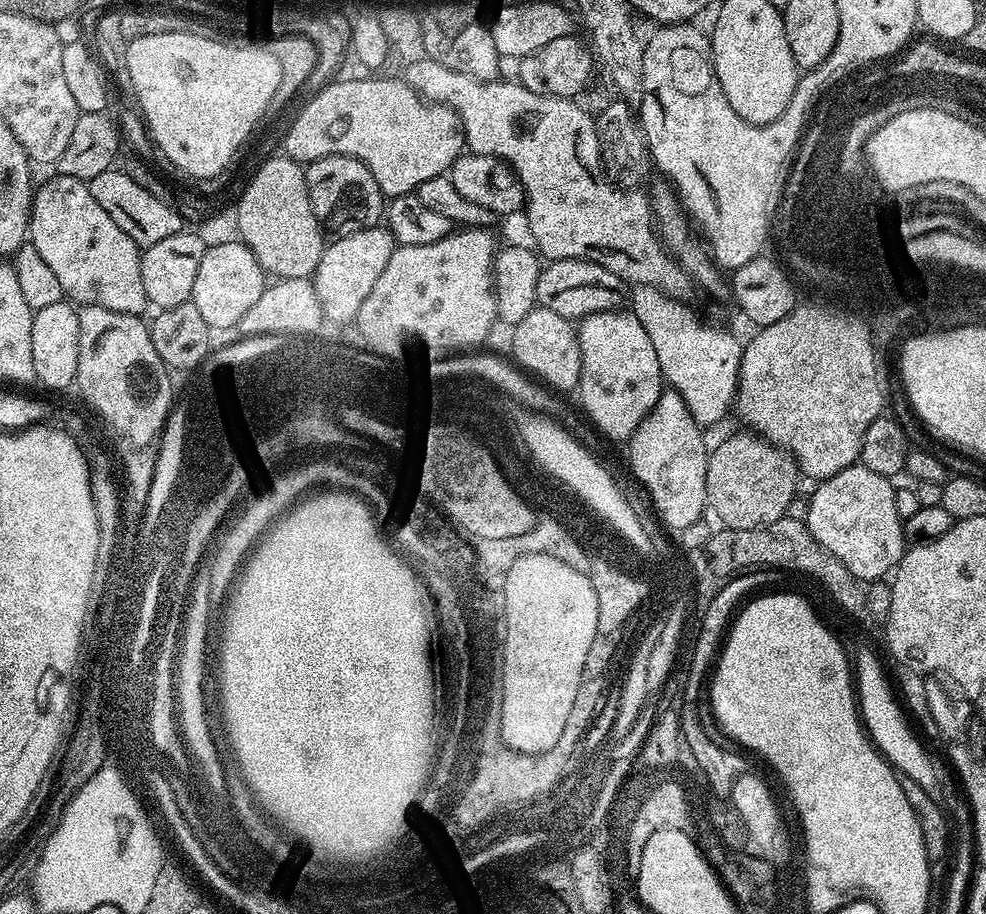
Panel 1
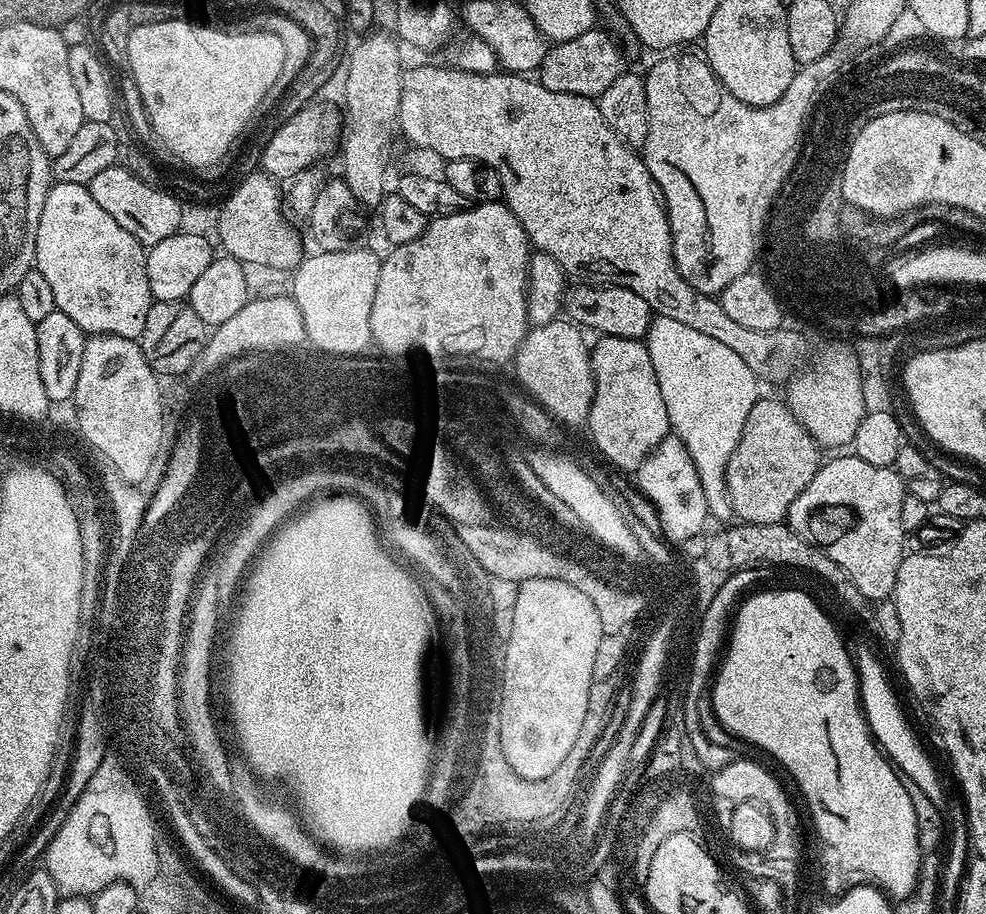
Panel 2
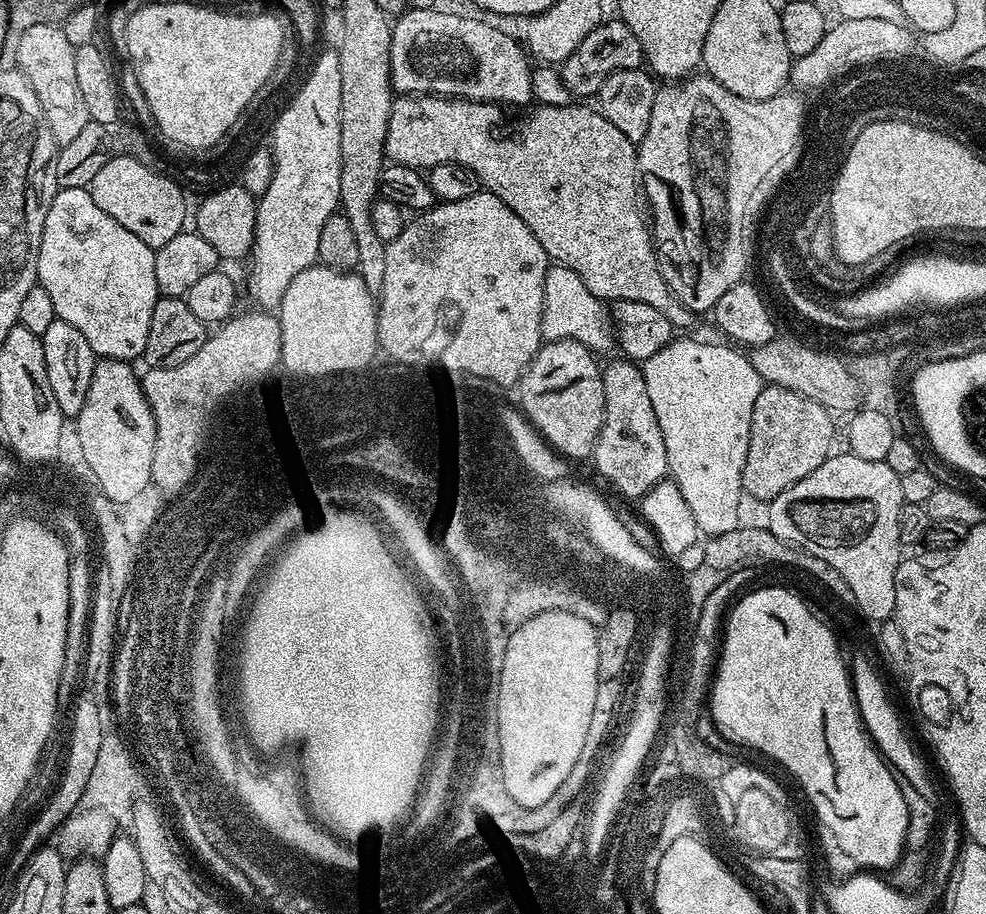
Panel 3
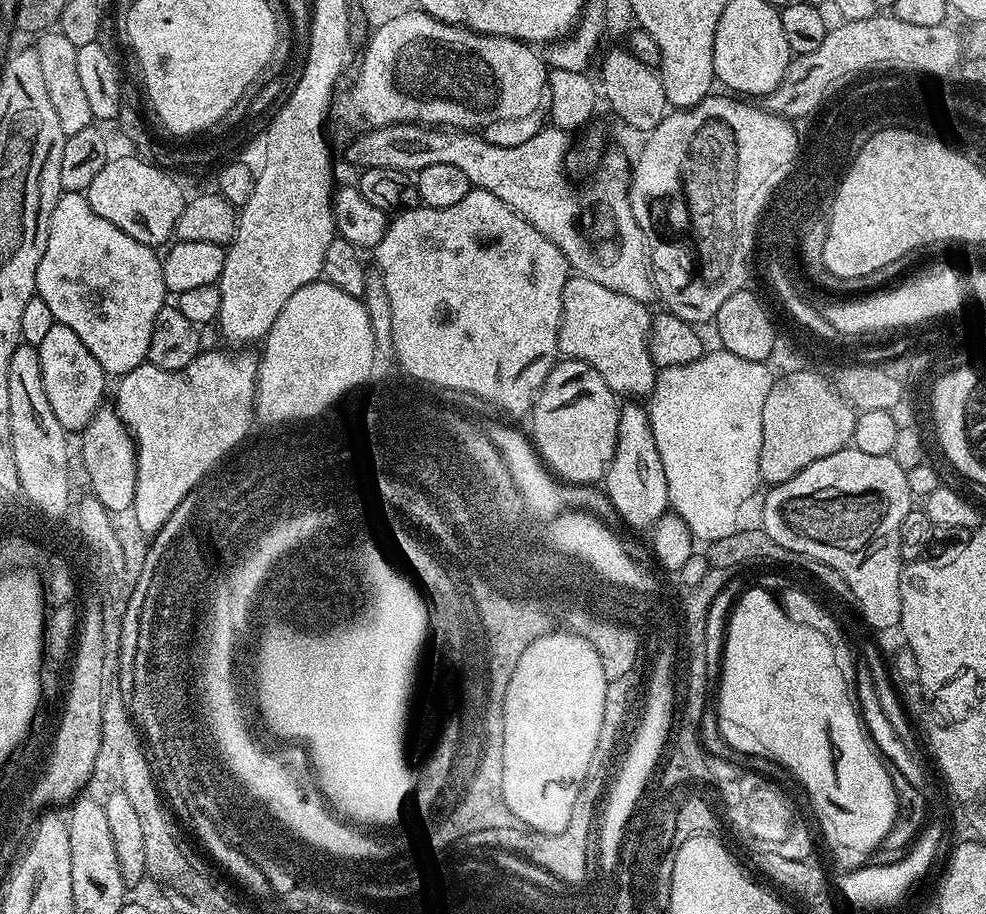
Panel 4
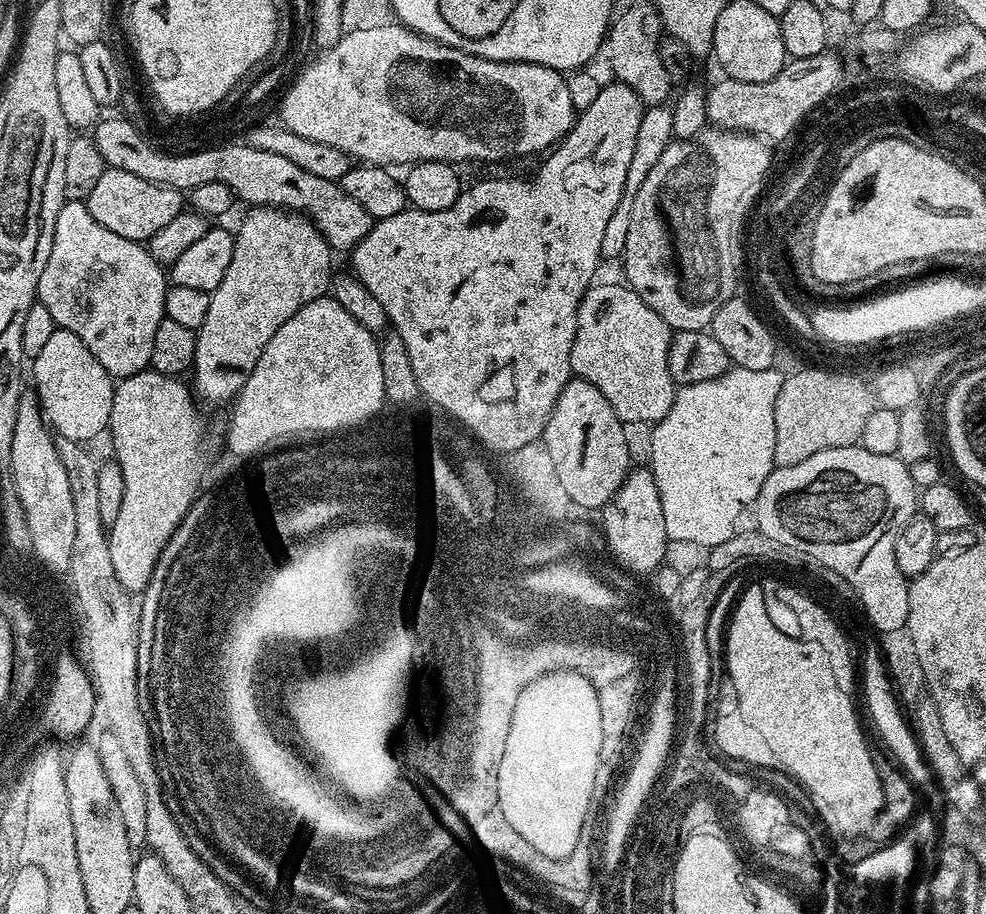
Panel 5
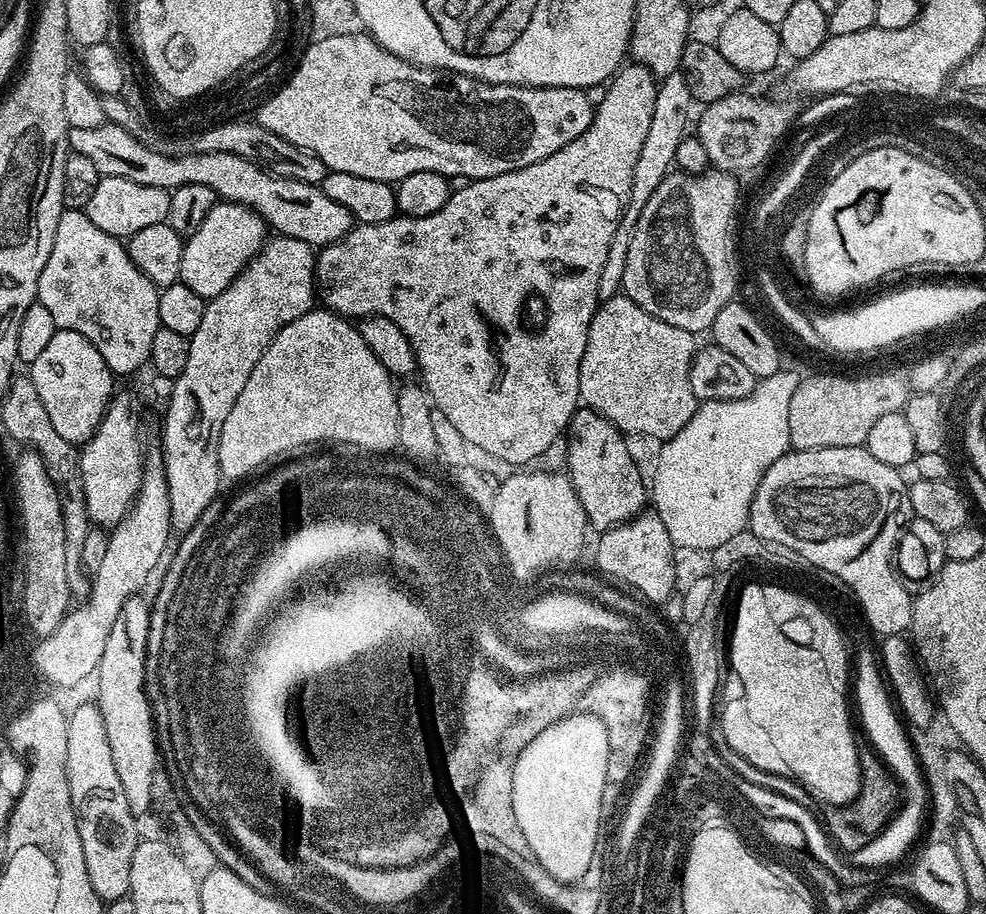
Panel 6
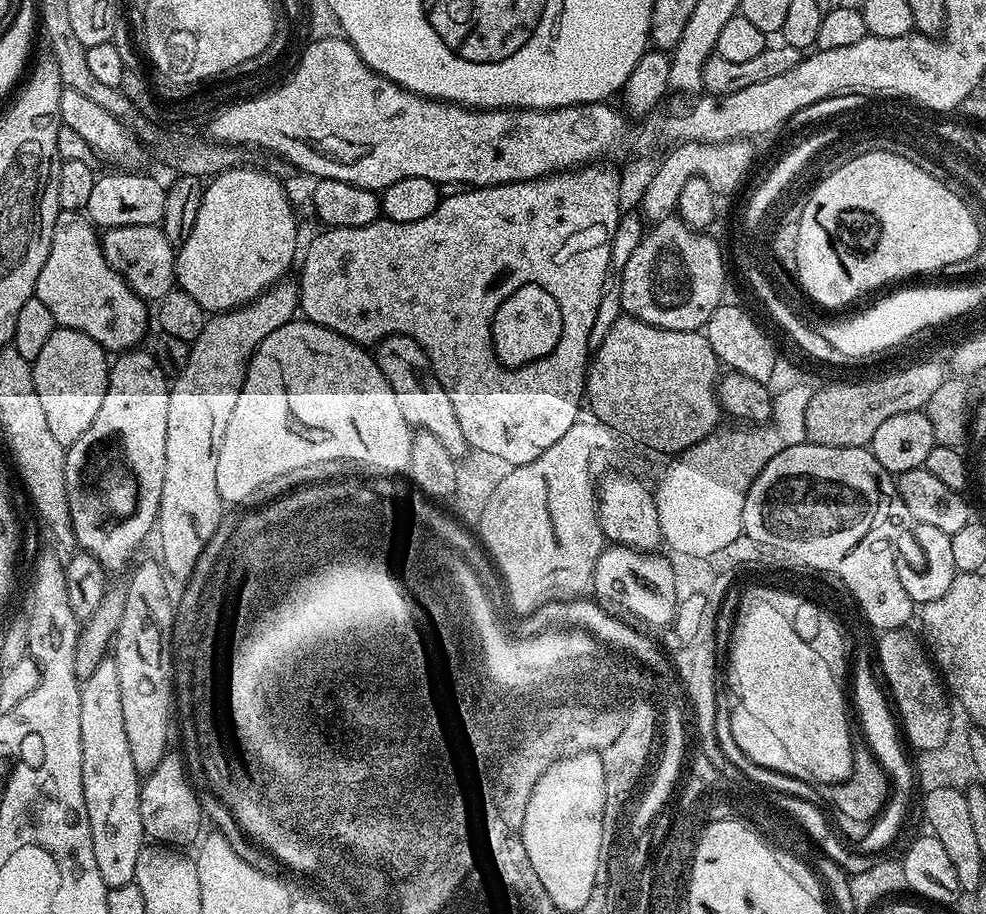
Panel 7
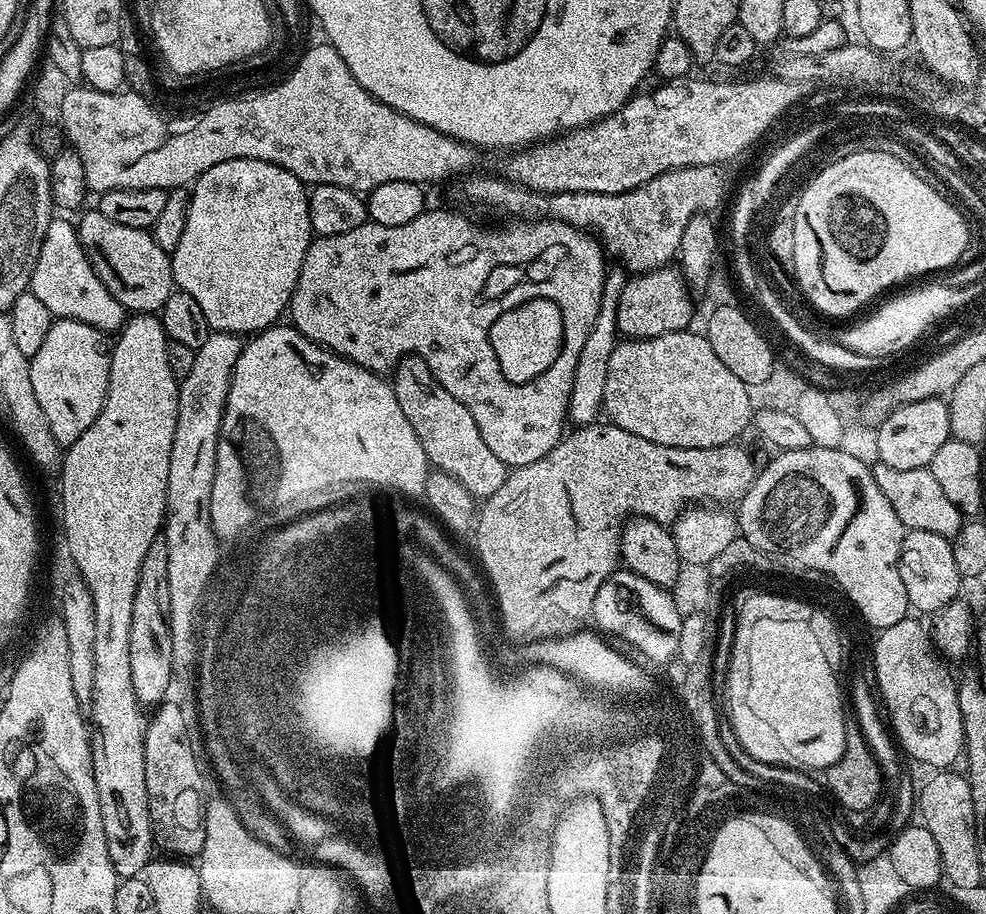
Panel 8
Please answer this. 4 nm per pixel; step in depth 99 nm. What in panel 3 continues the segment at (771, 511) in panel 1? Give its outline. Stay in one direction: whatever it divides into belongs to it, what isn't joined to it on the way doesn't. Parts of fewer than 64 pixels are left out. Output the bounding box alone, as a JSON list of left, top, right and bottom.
[742,384,836,502]

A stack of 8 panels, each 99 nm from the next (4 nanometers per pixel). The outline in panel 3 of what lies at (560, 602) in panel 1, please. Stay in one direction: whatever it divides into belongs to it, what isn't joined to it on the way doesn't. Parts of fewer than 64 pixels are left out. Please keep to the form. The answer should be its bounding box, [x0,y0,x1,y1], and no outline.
[500,616,602,802]

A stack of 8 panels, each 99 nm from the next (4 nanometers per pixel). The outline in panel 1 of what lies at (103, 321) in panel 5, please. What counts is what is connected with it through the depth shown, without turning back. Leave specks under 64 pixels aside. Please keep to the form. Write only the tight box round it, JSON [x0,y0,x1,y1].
[28,174,149,316]

